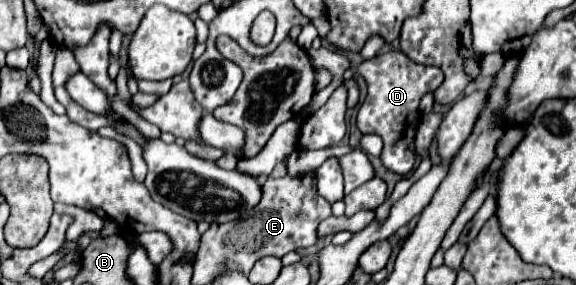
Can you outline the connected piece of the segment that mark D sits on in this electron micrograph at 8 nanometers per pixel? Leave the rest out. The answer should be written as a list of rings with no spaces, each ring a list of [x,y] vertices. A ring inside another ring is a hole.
[[[402,51],[376,55],[360,65],[360,75],[368,83],[366,101],[358,113],[358,129],[362,133],[378,133],[384,139],[380,161],[396,175],[408,175],[416,167],[416,131],[420,125],[420,99],[424,93],[442,85],[444,73],[438,67],[426,67],[410,61]]]

